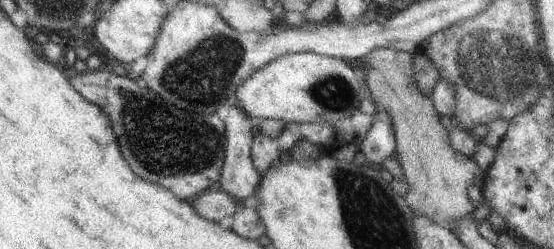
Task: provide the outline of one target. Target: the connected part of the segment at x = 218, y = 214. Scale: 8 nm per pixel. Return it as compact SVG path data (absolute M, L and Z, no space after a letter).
M215 188L203 190L189 199L195 213L203 219L217 223L223 217L231 217L242 208L242 203L237 203L229 193L223 193Z

